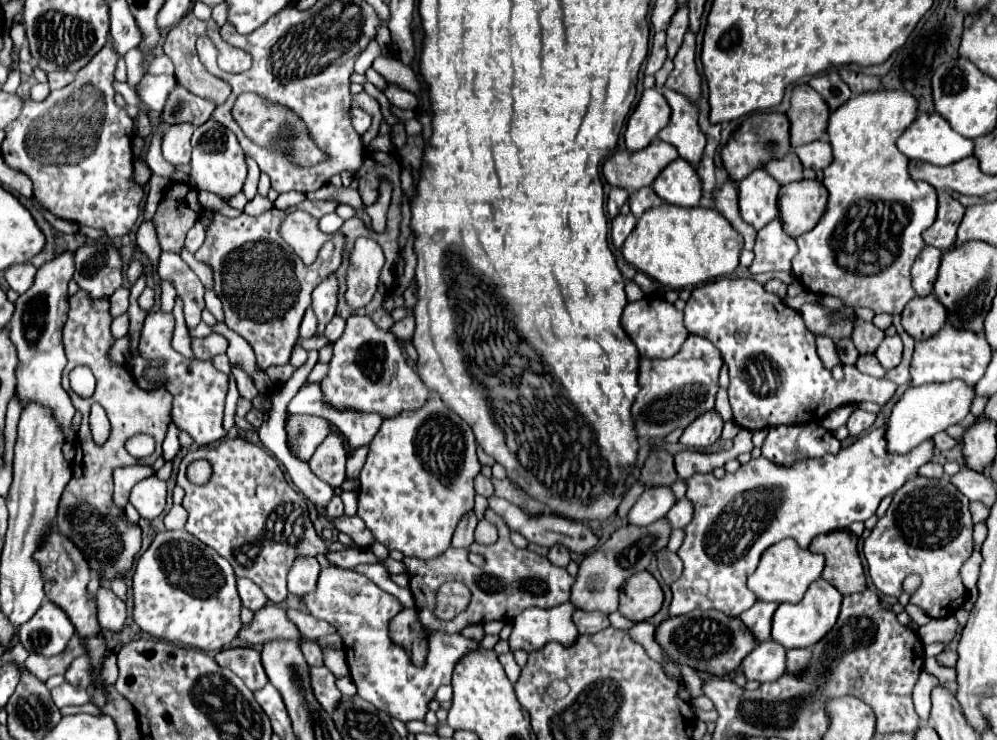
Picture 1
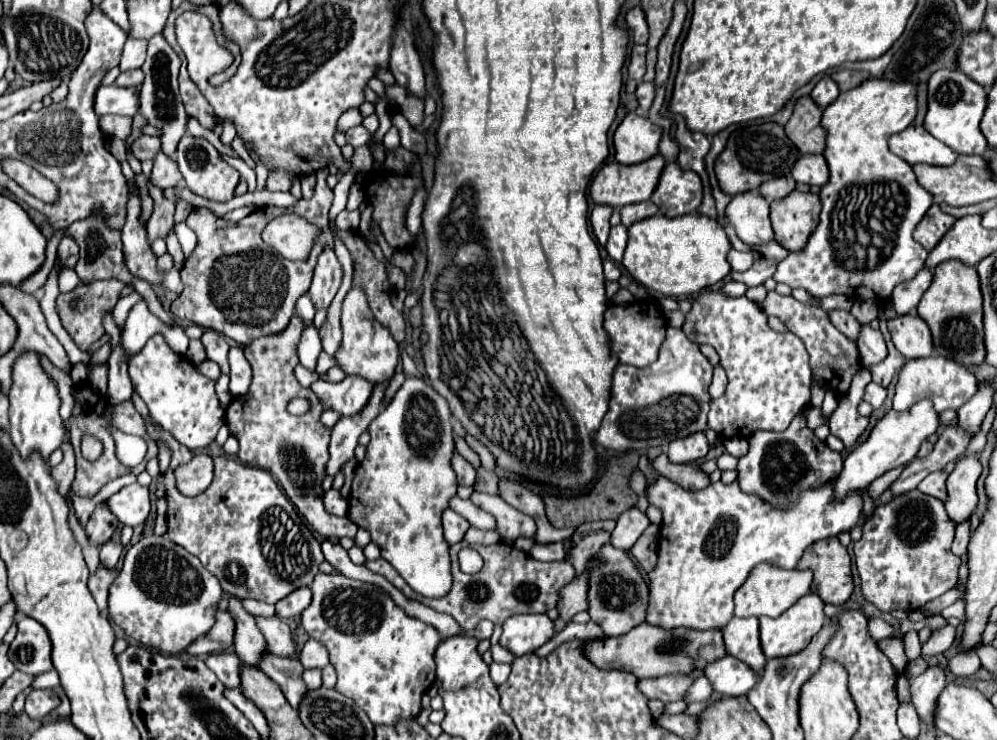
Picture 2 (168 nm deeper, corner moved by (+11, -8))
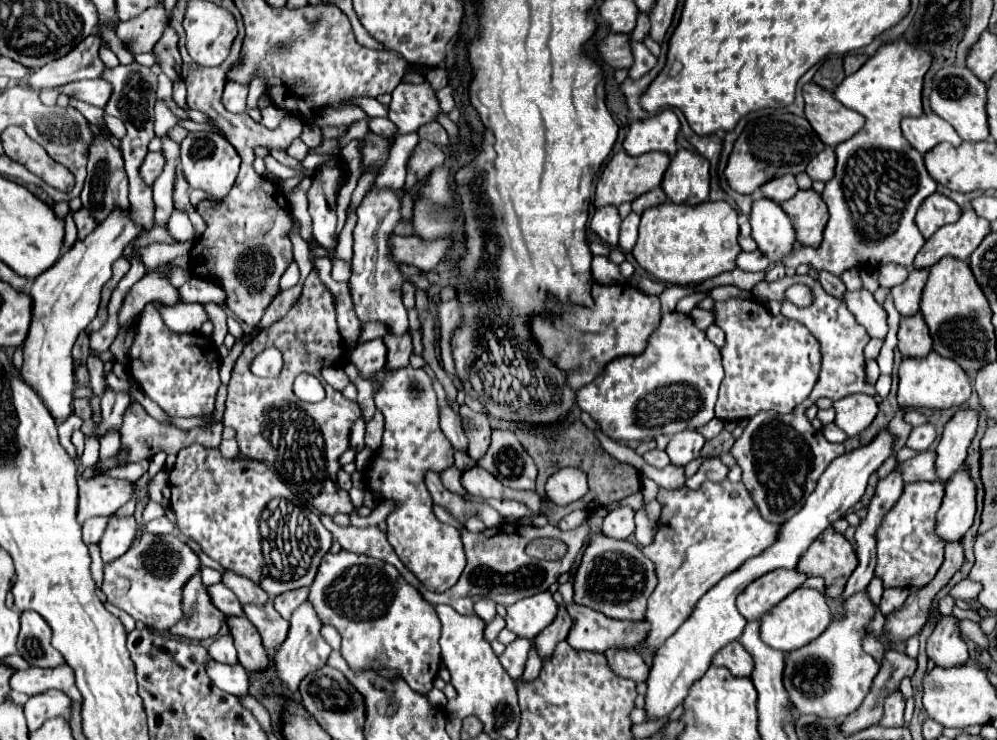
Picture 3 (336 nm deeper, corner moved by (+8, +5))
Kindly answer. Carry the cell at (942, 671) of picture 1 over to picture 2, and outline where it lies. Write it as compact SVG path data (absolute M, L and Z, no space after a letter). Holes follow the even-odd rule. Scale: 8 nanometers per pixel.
M975 650L968 653L958 653L948 662L947 668L957 676L974 674L981 666L980 659Z

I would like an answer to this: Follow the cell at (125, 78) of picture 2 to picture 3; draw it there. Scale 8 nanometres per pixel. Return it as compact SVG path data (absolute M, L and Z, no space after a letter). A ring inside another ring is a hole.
M88 35L82 39L68 55L40 67L30 75L32 89L52 89L80 79L96 79L102 75L106 65L98 57L102 39L98 35Z

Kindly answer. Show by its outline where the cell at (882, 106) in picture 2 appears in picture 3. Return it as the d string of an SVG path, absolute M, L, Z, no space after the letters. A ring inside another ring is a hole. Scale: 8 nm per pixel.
M894 39L878 51L850 77L834 89L834 95L848 109L866 117L860 133L836 147L836 175L822 193L830 221L820 247L798 247L786 261L786 267L808 263L818 271L840 275L852 267L876 267L890 261L912 267L924 237L914 223L920 203L936 191L936 181L928 175L922 155L908 145L900 131L904 117L922 115L922 81L932 63L928 51Z

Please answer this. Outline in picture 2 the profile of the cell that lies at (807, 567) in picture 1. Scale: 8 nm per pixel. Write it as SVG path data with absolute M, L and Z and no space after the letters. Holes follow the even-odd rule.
M761 562L753 574L745 580L745 584L735 594L735 616L749 618L749 616L781 616L789 606L793 606L801 596L809 592L811 574L807 570L777 570L777 566L767 566L769 562Z

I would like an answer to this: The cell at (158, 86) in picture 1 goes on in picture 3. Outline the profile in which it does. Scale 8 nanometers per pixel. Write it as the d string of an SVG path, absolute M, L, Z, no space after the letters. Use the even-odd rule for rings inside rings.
M104 79L74 81L74 83L68 83L68 85L62 85L56 91L64 93L66 97L74 97L78 101L96 105L96 107L106 107L106 103L108 103L108 99L112 95L112 87Z

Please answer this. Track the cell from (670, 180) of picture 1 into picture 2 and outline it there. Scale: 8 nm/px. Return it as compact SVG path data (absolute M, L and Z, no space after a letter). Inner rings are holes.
M667 162L661 172L657 190L651 194L651 202L665 216L683 216L695 212L703 198L703 186L695 172L679 168L677 162Z

